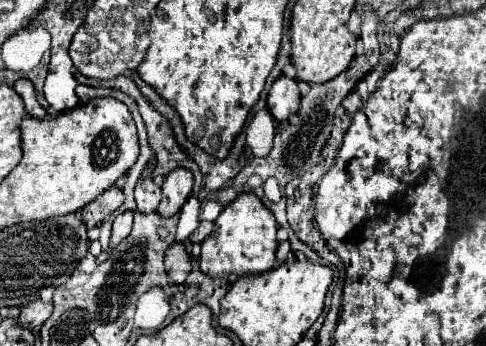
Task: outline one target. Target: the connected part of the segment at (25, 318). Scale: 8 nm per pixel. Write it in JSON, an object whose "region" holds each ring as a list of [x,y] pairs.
{"region":[[[36,299],[28,307],[22,309],[18,323],[26,329],[34,329],[34,327],[42,325],[50,315],[52,315],[52,303],[44,303],[44,301]]]}

